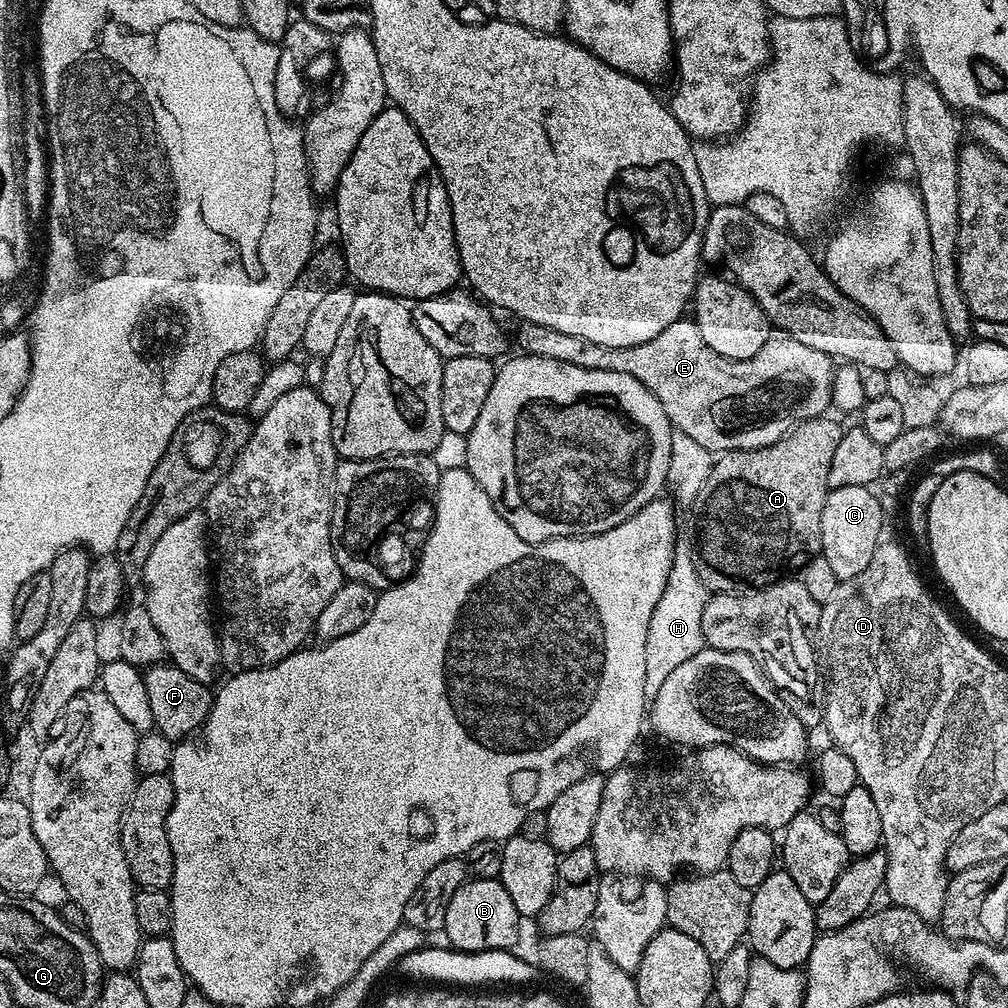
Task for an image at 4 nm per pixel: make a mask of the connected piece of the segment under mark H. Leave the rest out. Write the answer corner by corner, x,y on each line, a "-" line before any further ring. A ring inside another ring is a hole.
684,542
677,543
670,578
666,580
666,590
662,590
658,606
654,606
654,614
650,618
650,630
646,634
645,697
656,696
658,689
662,687
662,682
666,682
667,676
676,667
682,666
686,658
694,658
694,654
698,654
706,646
702,638
702,610
709,595
702,578
698,578
691,547

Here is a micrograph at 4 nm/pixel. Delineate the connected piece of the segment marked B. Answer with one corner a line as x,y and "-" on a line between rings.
472,878
450,898
443,935
448,936
447,943
460,952
512,950
520,936
520,924
522,918
499,879

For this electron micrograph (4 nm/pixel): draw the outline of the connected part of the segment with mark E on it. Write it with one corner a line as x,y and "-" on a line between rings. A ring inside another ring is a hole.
681,318
675,320
658,338
650,342
638,342
638,346
598,346
598,342
586,342
578,334
562,334
562,330
550,330
550,326
538,326
527,322
519,325
520,333
514,340
521,344
523,351
530,356
554,358
570,366
582,366
586,370
610,370
618,374
630,374
638,378
646,390
658,398
666,418
675,431
694,438
698,446
706,446
713,454
758,450
778,442
795,424
801,424
815,416
823,416
832,404
832,383
836,377
837,365
832,357
822,354
822,350
810,350
802,346
787,334
769,335
766,346
754,354
752,360
731,360
714,354
710,346
702,339
702,330
698,330
695,319

